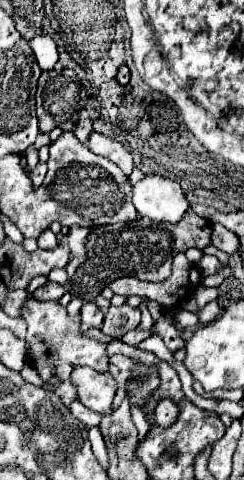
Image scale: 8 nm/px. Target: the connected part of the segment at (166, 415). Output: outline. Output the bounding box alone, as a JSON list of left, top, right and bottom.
[145,398,179,427]

